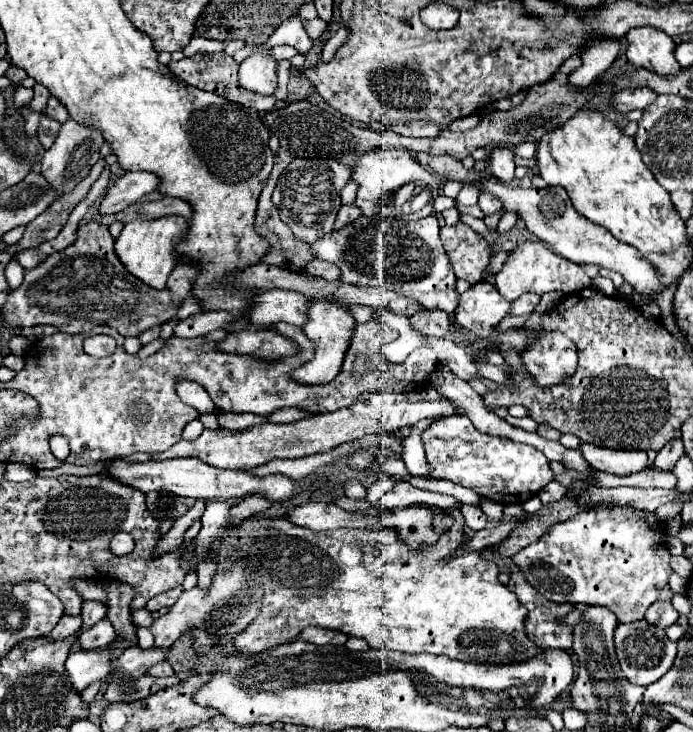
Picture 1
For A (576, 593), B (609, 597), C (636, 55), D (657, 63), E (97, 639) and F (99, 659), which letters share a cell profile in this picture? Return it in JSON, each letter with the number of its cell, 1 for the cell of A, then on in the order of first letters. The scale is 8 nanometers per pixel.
{"A":1,"B":1,"C":2,"D":2,"E":3,"F":4}

